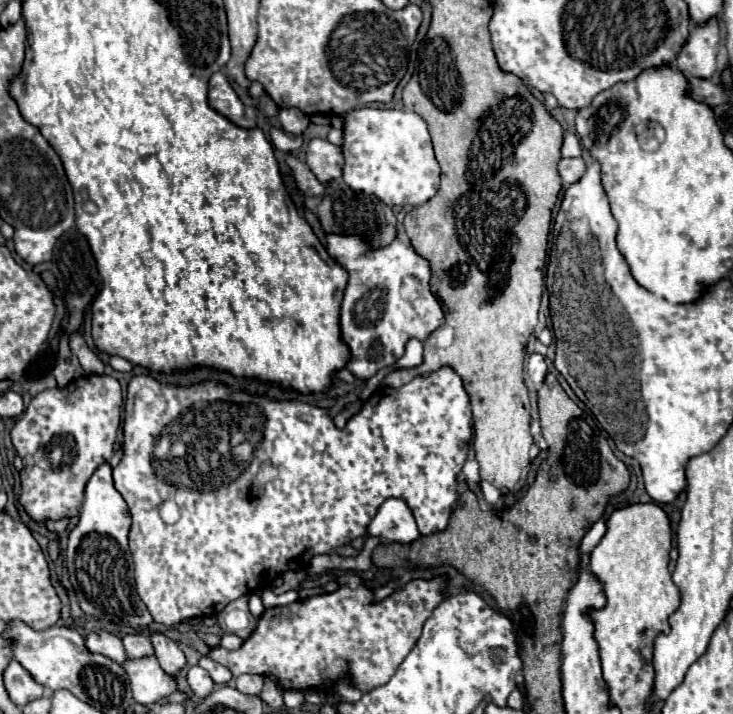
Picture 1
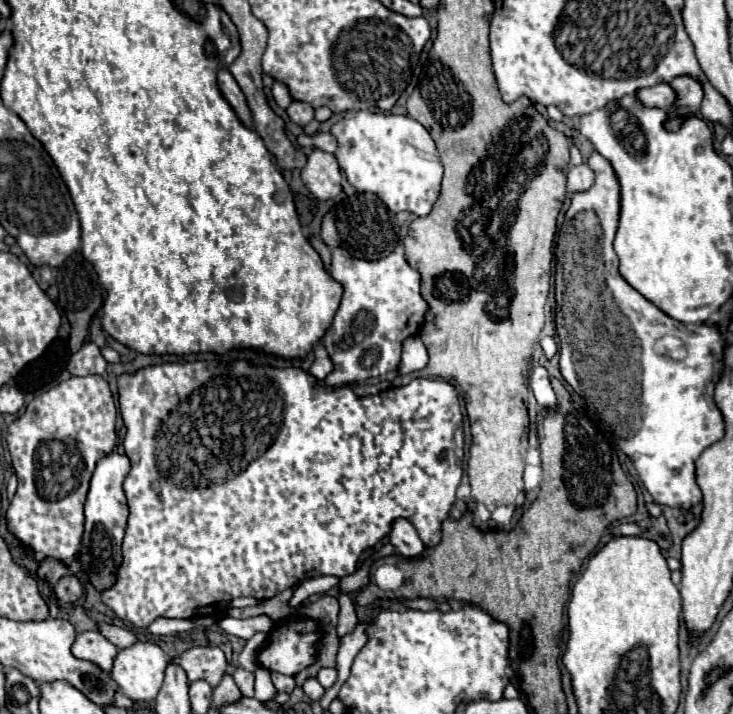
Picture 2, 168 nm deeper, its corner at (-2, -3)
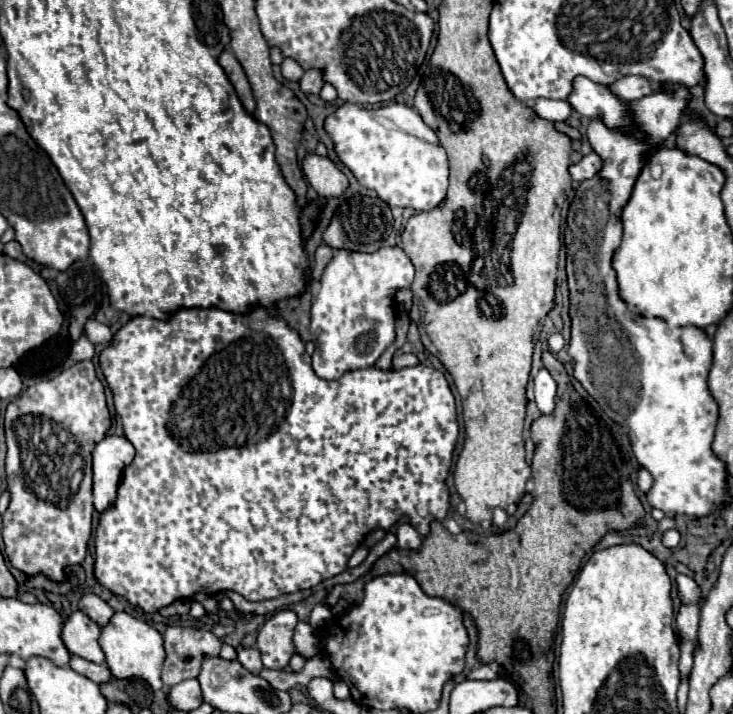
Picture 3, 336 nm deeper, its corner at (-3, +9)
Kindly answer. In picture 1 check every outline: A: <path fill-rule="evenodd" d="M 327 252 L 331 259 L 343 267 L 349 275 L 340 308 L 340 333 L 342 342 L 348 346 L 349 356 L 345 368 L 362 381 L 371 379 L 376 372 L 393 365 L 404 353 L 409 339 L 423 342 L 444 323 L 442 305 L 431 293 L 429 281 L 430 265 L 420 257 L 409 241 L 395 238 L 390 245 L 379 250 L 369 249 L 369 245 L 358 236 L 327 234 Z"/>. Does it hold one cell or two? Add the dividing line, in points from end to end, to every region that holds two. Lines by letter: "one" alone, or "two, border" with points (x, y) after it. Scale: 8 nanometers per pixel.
A: one

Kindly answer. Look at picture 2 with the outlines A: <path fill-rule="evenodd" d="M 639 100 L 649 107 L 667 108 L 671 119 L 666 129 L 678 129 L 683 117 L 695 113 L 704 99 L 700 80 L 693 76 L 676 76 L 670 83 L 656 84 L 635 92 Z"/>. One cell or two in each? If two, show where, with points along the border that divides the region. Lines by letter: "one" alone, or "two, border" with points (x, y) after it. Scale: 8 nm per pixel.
A: two, border (670, 83), (676, 95), (675, 106), (670, 111)

